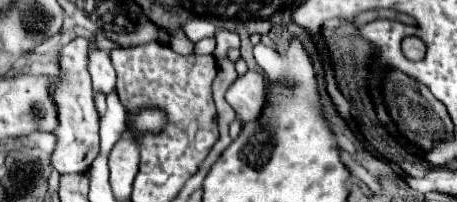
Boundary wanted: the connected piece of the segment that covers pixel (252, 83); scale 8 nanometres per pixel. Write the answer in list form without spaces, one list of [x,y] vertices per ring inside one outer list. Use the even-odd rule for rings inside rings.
[[[248,70],[244,76],[236,78],[236,82],[226,92],[226,102],[234,108],[236,116],[244,122],[258,120],[266,106],[268,82],[262,74]]]

